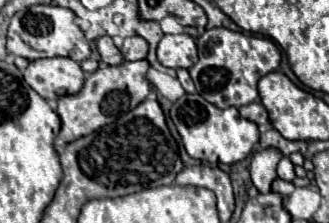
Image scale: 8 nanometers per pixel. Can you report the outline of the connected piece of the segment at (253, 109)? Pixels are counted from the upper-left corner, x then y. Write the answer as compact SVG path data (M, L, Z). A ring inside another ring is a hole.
M252 102L248 106L240 106L238 112L240 112L242 118L246 118L246 120L258 124L258 126L262 126L262 124L268 122L268 112L266 112L266 108L260 102Z

